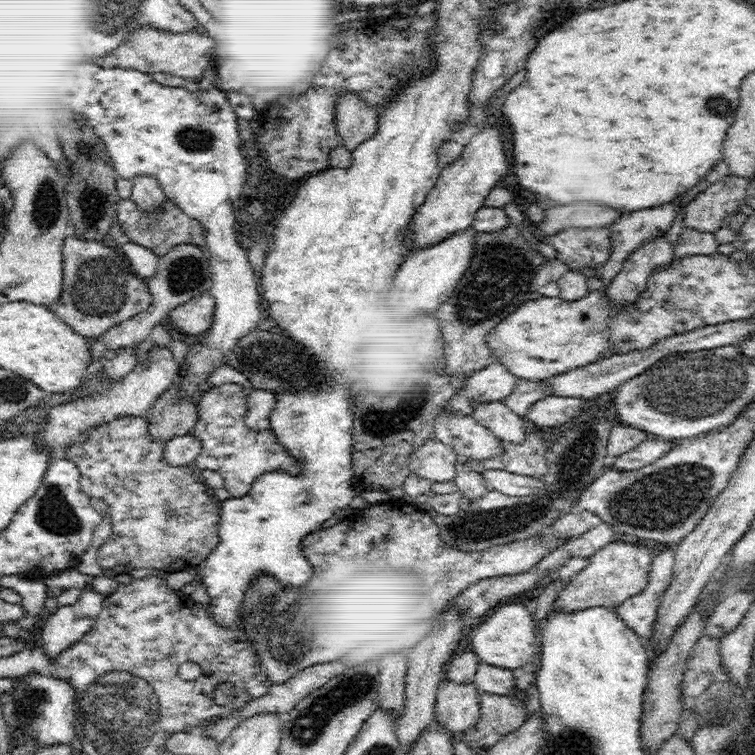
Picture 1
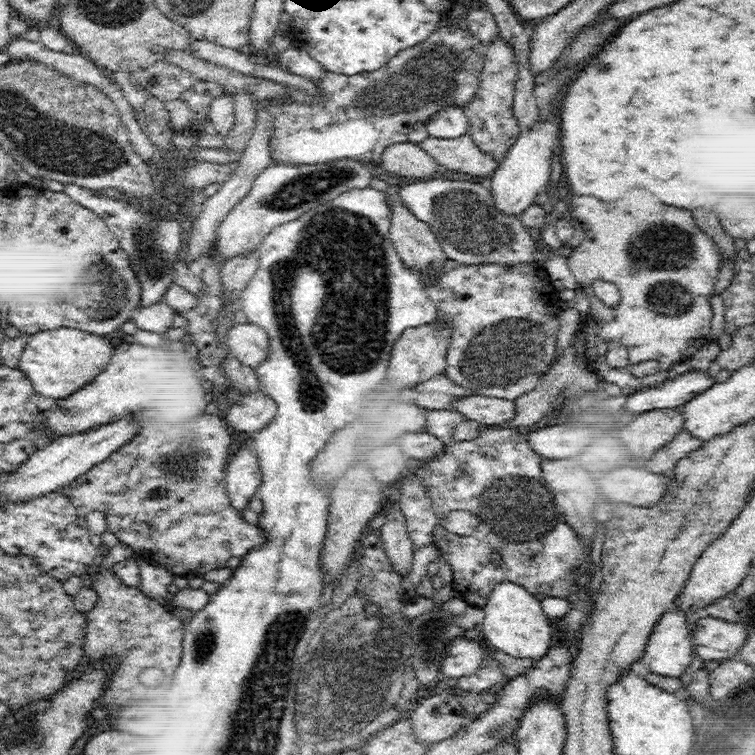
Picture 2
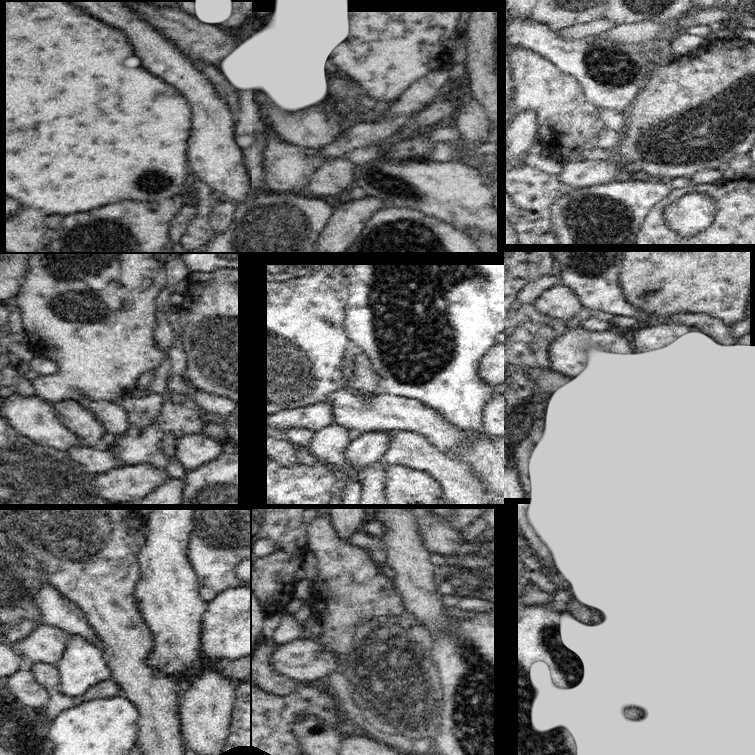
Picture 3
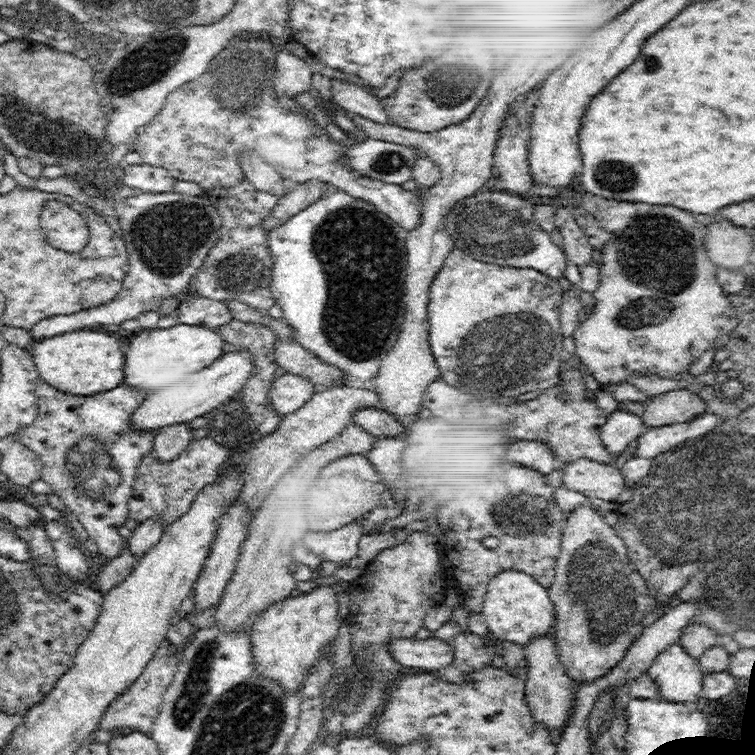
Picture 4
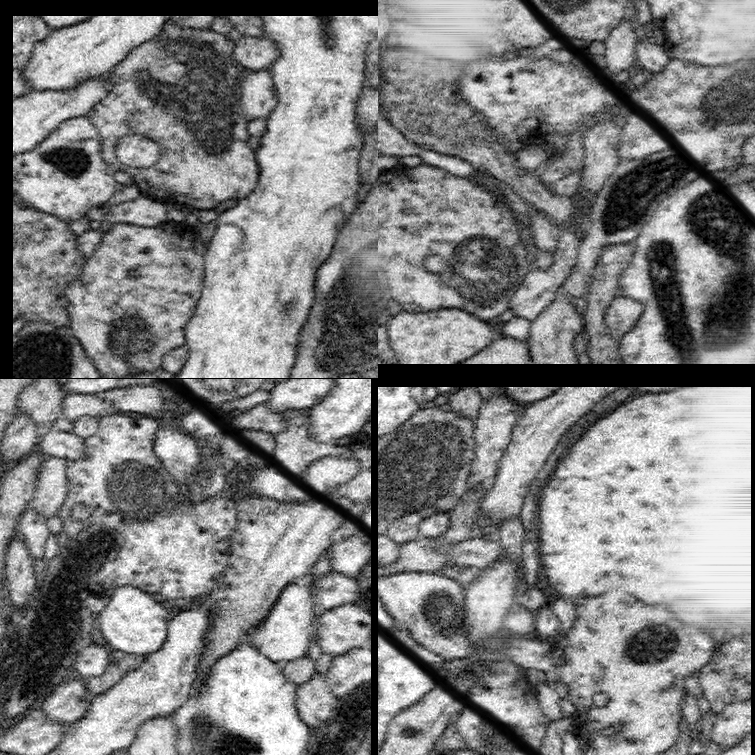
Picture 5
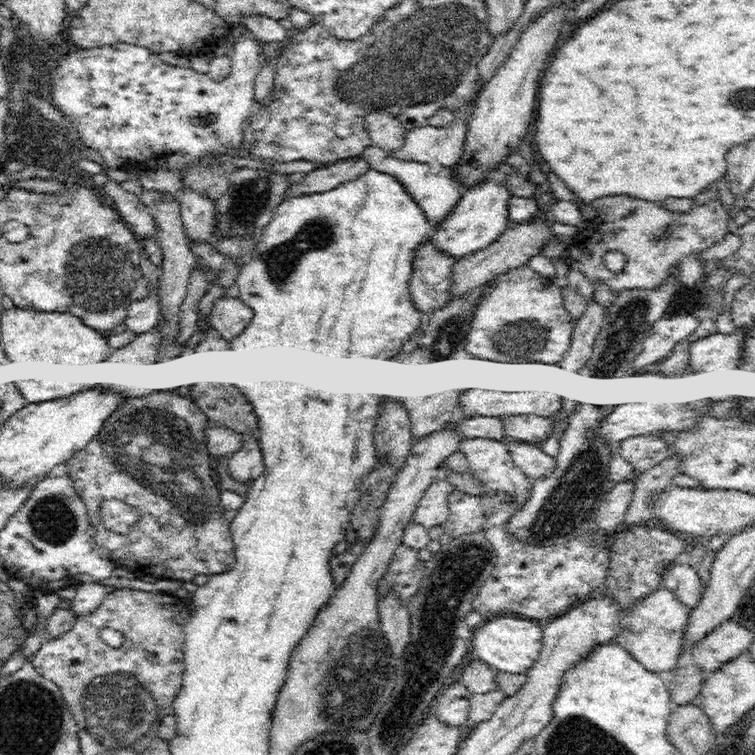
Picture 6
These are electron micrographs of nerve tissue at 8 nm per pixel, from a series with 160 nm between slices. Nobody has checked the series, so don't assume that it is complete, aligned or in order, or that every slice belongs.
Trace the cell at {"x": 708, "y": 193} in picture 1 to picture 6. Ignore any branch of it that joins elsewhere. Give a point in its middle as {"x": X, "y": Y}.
{"x": 654, "y": 240}

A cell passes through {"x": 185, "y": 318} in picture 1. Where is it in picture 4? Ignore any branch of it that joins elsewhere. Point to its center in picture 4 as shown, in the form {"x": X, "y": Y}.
{"x": 289, "y": 355}

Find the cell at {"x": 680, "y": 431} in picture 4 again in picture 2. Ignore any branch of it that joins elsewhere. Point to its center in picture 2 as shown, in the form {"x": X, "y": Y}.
{"x": 728, "y": 404}

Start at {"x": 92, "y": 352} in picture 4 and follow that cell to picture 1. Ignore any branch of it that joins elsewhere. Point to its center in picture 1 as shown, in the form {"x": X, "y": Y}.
{"x": 29, "y": 339}

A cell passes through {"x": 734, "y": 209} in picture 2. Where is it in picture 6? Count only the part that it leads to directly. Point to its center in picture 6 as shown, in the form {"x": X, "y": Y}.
{"x": 746, "y": 164}

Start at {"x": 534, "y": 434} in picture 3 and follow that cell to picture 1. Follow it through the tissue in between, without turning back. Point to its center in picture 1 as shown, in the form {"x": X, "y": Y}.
{"x": 161, "y": 517}

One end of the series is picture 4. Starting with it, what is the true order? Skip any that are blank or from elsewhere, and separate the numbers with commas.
4, 3, 2, 5, 6, 1

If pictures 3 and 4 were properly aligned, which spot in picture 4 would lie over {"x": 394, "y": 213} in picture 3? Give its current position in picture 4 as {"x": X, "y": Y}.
{"x": 353, "y": 201}

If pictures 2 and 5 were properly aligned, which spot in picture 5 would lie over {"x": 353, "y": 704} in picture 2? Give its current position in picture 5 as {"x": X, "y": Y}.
{"x": 369, "y": 338}

